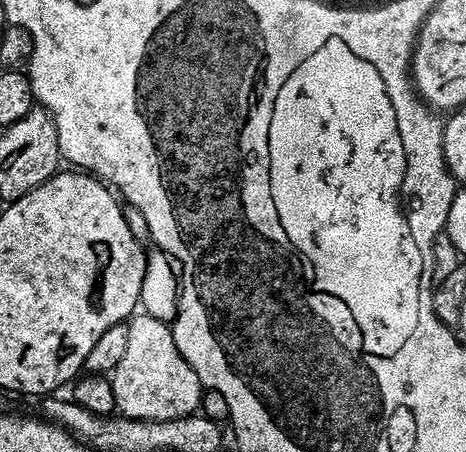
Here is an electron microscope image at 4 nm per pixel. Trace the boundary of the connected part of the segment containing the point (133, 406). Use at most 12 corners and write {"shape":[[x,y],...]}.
{"shape":[[127,322],[110,374],[117,410],[139,421],[193,416],[206,390],[171,328]]}

